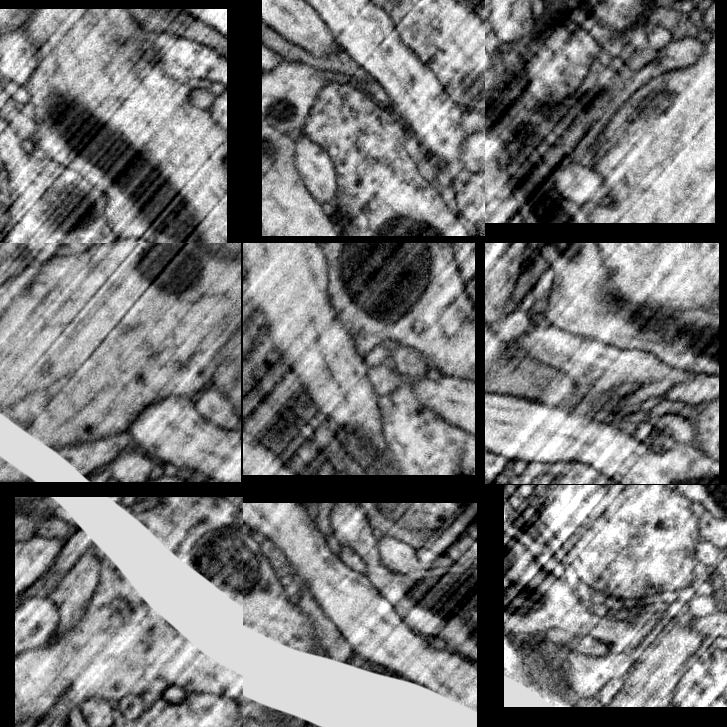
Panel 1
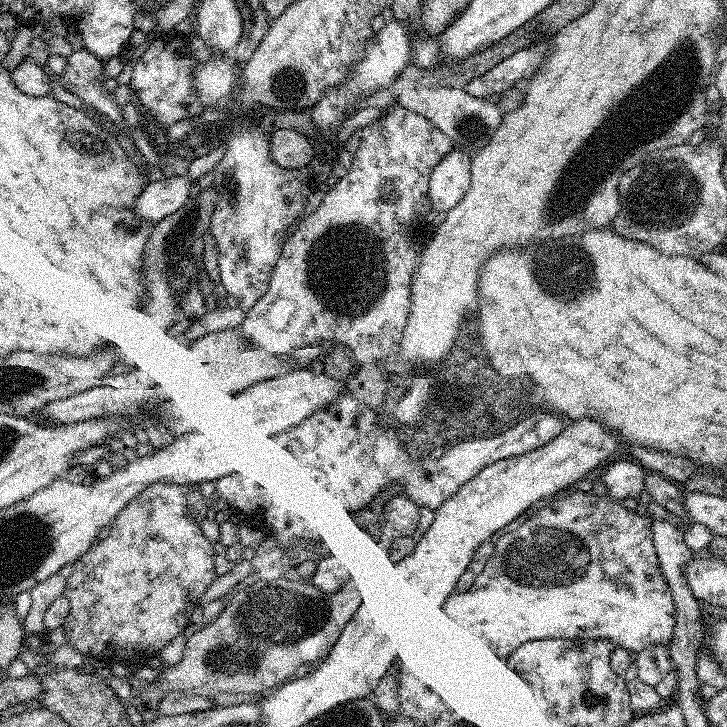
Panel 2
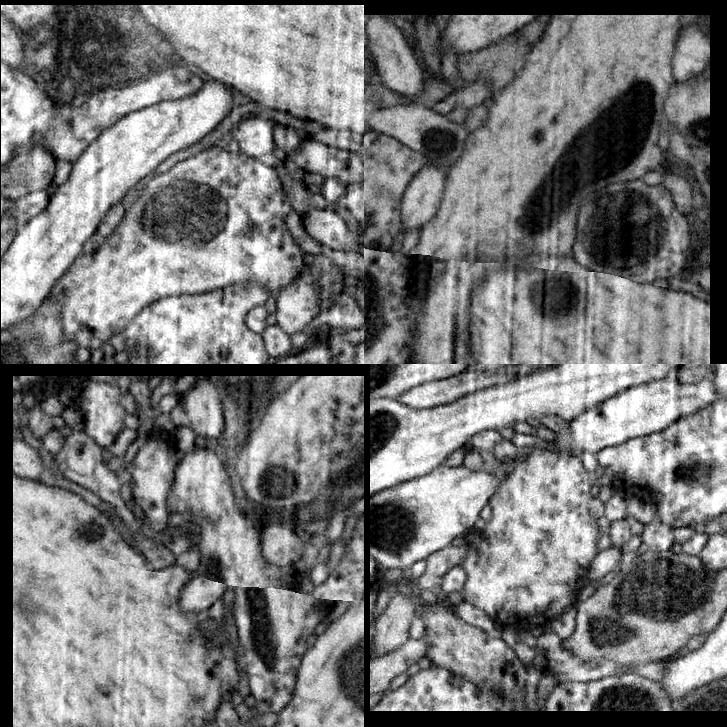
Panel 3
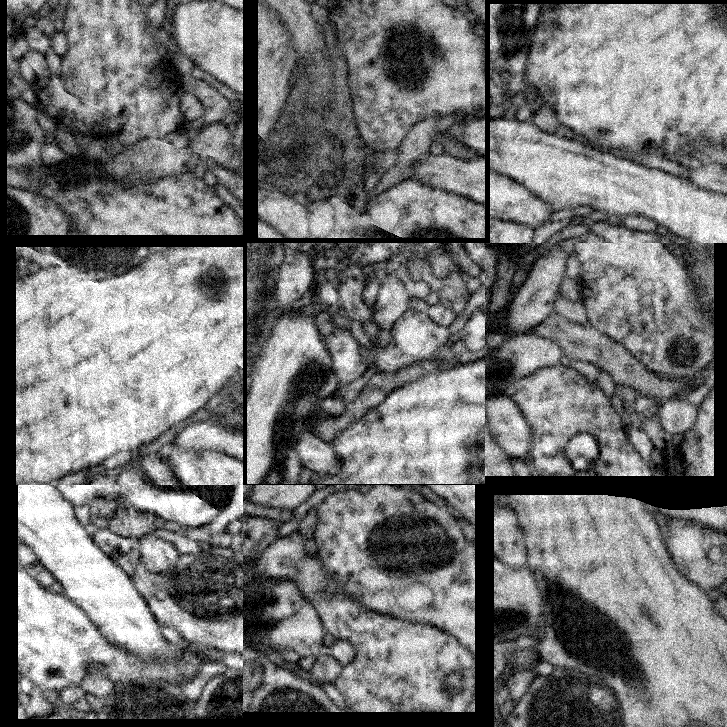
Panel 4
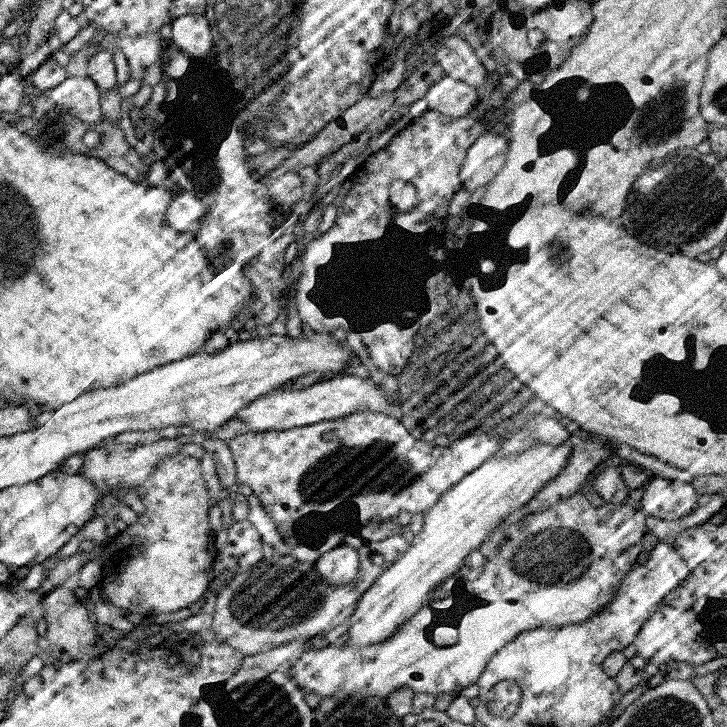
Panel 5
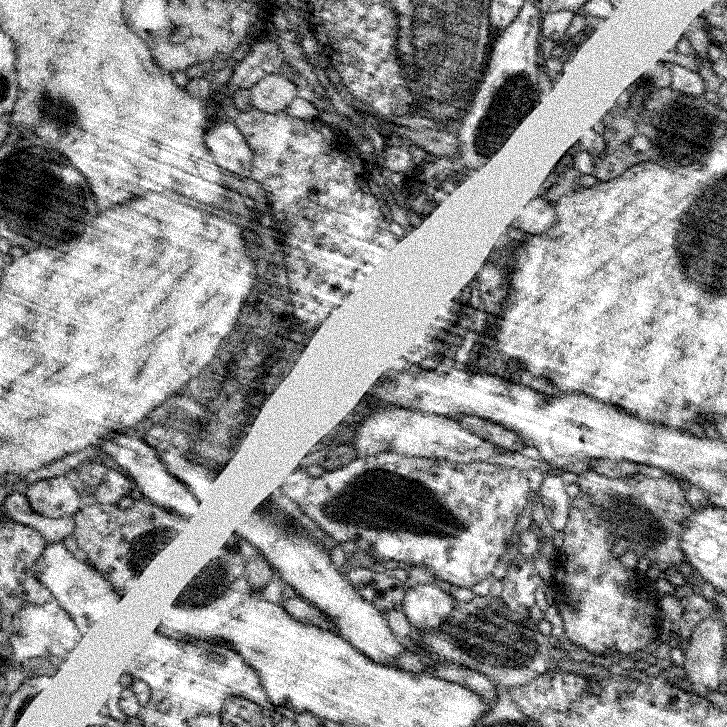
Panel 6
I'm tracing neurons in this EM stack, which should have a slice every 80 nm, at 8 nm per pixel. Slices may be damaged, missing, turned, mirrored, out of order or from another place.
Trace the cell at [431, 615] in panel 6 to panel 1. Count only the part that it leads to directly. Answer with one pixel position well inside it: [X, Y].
[397, 556]

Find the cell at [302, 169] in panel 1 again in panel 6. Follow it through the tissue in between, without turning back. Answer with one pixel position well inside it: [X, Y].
[225, 144]

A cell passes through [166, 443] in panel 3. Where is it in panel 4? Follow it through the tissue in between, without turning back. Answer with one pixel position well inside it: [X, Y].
[343, 347]

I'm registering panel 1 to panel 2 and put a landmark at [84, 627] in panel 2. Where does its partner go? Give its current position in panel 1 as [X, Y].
[670, 563]

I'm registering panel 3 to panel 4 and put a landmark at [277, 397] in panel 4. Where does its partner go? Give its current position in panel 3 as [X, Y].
[218, 520]

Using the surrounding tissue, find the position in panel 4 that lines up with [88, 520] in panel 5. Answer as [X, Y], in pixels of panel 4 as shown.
[188, 50]

